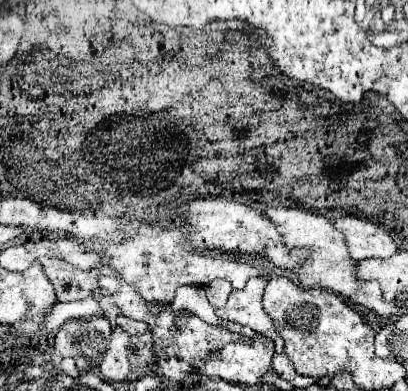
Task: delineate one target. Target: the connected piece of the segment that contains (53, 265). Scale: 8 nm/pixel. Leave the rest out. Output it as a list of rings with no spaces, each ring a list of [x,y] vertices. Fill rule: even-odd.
[[[42,257],[39,262],[53,285],[58,301],[68,302],[90,296],[95,299],[104,297],[97,270],[82,270],[50,257]]]

